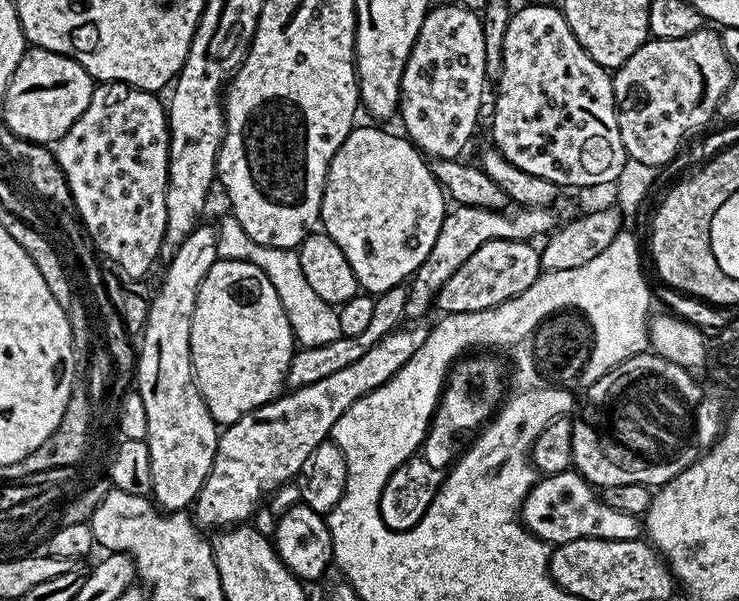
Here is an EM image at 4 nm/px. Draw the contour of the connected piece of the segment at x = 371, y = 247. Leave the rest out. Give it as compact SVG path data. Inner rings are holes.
M353 127L351 134L338 146L334 158L328 167L322 206L320 207L320 224L322 230L334 242L338 242L350 270L354 270L356 281L368 294L379 294L399 288L426 262L438 230L446 215L446 193L434 178L429 161L419 148L403 135L395 136L392 132L383 132L383 127Z

